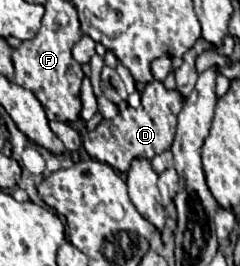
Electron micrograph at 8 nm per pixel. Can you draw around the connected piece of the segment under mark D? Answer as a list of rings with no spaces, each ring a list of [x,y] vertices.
[[[158,80],[148,82],[141,94],[141,105],[132,108],[126,101],[119,103],[116,118],[102,120],[94,130],[84,136],[84,148],[94,160],[104,162],[120,172],[126,172],[132,158],[152,158],[170,148],[176,132],[176,116],[182,110],[182,104],[184,100],[176,90],[164,88],[164,84]]]

